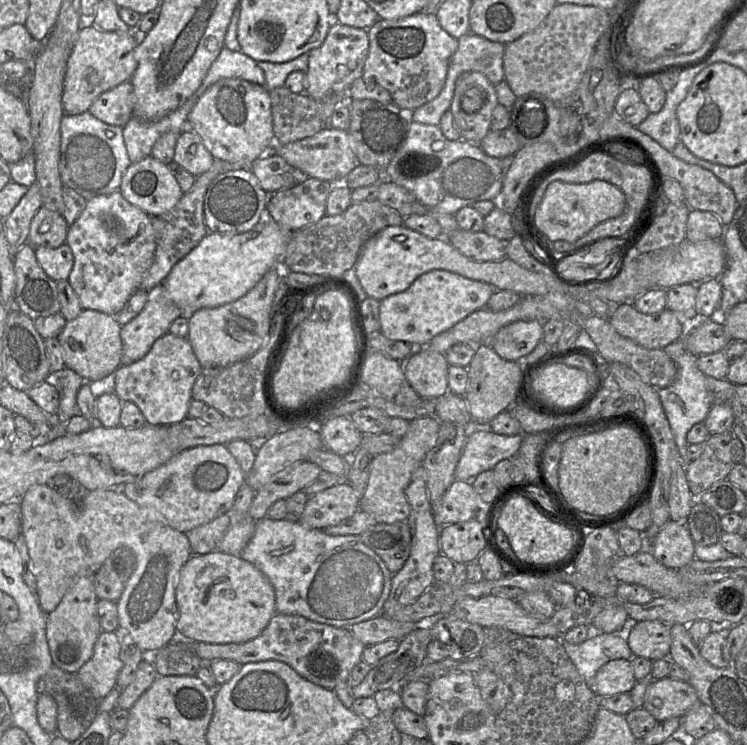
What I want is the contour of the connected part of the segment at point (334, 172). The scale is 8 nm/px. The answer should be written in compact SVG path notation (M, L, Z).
M326 126L314 136L285 145L274 144L274 152L305 176L339 184L360 163L350 143L347 130Z

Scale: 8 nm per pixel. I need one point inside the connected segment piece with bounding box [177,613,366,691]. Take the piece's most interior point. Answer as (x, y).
(325, 655)

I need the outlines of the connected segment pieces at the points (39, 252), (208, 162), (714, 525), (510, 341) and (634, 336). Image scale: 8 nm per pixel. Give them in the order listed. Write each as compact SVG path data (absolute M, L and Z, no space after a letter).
M68 244L56 248L35 247L35 256L46 275L54 281L67 280L72 270L74 256Z
M186 129L177 140L173 161L197 177L208 171L215 159L200 136L193 130Z
M695 499L688 515L687 528L695 545L716 544L723 532L718 513L697 499Z
M516 321L501 328L488 342L503 359L520 362L543 340L543 323Z
M614 305L610 324L623 337L647 349L664 349L686 331L684 321L669 309L643 314L633 305Z

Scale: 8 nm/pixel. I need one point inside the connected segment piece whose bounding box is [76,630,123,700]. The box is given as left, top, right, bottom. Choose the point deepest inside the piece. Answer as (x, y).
(99, 674)

